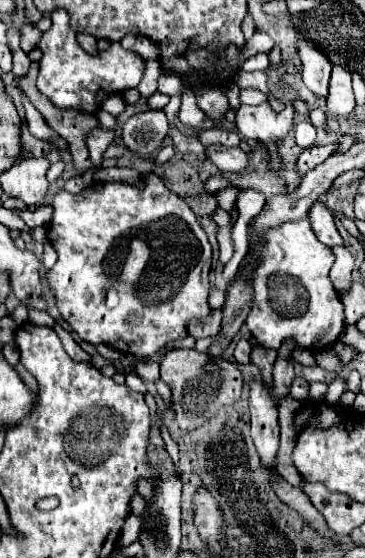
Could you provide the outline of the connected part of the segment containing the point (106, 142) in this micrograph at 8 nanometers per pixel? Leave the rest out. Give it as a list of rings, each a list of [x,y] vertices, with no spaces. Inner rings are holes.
[[[98,128],[98,130],[94,130],[94,132],[90,132],[86,136],[86,144],[88,144],[88,150],[90,150],[90,158],[92,158],[94,168],[102,164],[102,154],[110,146],[112,138],[114,138],[114,132],[106,132],[102,128]]]

